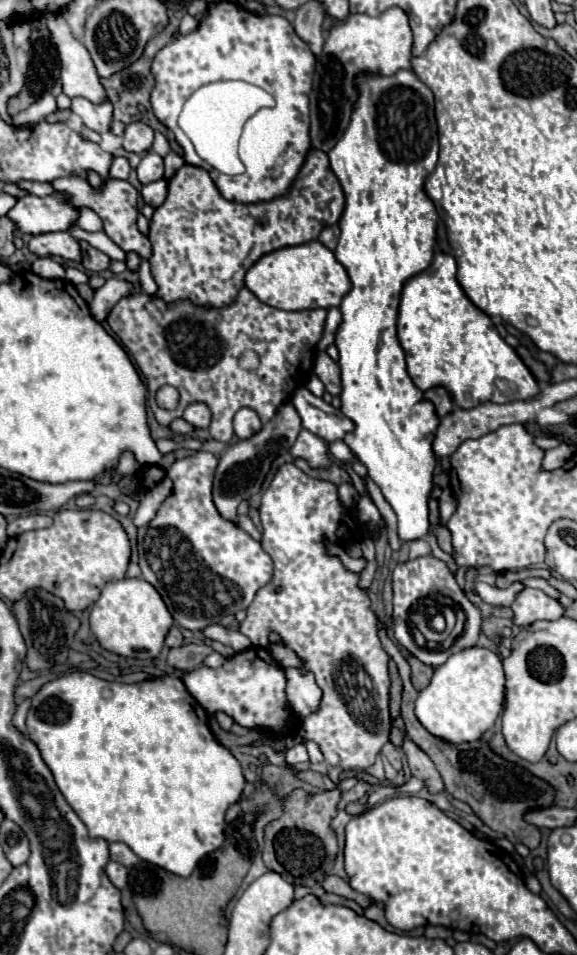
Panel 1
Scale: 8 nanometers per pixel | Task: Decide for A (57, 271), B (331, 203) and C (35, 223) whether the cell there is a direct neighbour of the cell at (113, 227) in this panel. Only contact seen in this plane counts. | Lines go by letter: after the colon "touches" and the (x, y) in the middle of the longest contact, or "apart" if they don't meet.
A: apart
B: touches (151, 246)
C: touches (68, 197)

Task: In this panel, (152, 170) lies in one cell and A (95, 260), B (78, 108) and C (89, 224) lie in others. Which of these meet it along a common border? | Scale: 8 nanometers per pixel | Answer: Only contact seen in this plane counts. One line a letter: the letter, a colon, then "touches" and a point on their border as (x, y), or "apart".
A: apart
B: apart
C: apart

